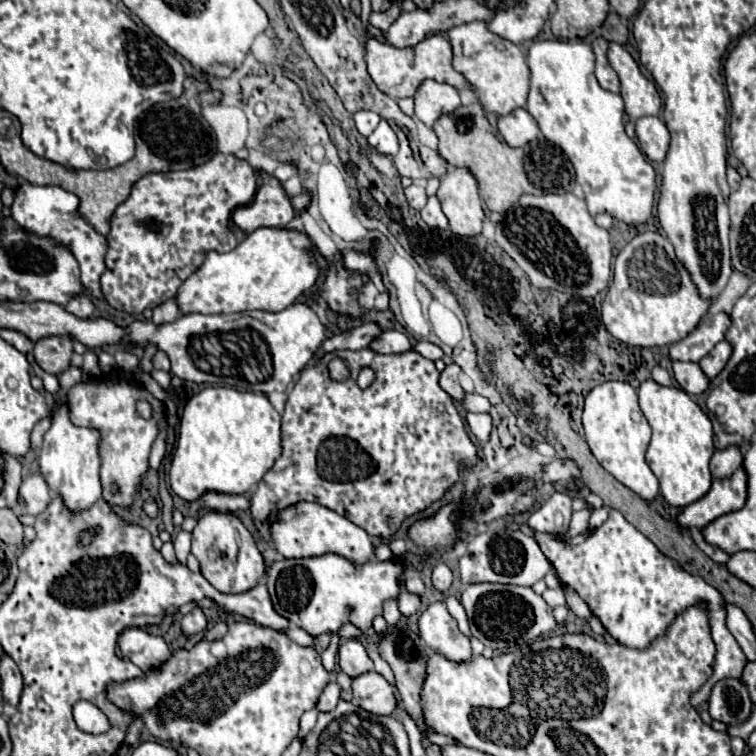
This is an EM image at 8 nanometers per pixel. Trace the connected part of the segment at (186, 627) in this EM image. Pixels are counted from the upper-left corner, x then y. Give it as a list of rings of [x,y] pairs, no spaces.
[[[195,607],[191,613],[183,615],[183,619],[181,619],[181,629],[189,637],[205,631],[205,625],[207,625],[207,619],[205,619],[205,615],[203,615],[203,611],[199,607]]]

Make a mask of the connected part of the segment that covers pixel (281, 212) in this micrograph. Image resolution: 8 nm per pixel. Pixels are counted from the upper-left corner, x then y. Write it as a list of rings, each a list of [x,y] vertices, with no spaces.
[[[265,181],[255,199],[249,205],[241,205],[233,211],[233,223],[245,233],[257,227],[287,227],[295,211],[277,181]]]

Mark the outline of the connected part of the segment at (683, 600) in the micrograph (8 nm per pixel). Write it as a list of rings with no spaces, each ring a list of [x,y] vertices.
[[[611,511],[609,519],[595,529],[583,543],[579,545],[569,545],[567,541],[559,539],[557,535],[551,533],[539,533],[535,531],[535,541],[541,547],[543,555],[549,559],[549,563],[555,567],[555,573],[561,581],[561,585],[573,589],[591,609],[591,613],[603,623],[603,627],[611,633],[613,639],[617,639],[621,645],[625,647],[633,647],[633,649],[645,649],[653,639],[663,637],[667,633],[669,627],[669,619],[673,619],[675,615],[683,613],[687,607],[697,605],[697,603],[705,603],[707,607],[707,617],[713,619],[711,627],[711,637],[715,641],[715,671],[713,675],[707,679],[707,683],[703,687],[699,687],[693,695],[691,695],[691,705],[699,707],[709,699],[709,691],[713,687],[713,683],[717,683],[717,679],[725,679],[725,675],[737,675],[737,679],[741,679],[741,671],[747,663],[747,657],[743,655],[741,647],[737,647],[737,641],[733,639],[733,635],[729,633],[729,629],[725,627],[725,609],[723,609],[723,597],[721,593],[707,585],[701,577],[695,577],[691,573],[687,573],[677,561],[673,561],[671,557],[663,555],[653,541],[649,541],[641,531],[637,531],[619,511]]]

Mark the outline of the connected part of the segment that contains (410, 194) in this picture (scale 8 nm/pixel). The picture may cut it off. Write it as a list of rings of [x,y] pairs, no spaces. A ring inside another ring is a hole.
[[[409,185],[405,189],[405,197],[407,197],[407,203],[415,209],[415,211],[421,211],[427,203],[427,195],[425,195],[425,187],[421,185]]]

